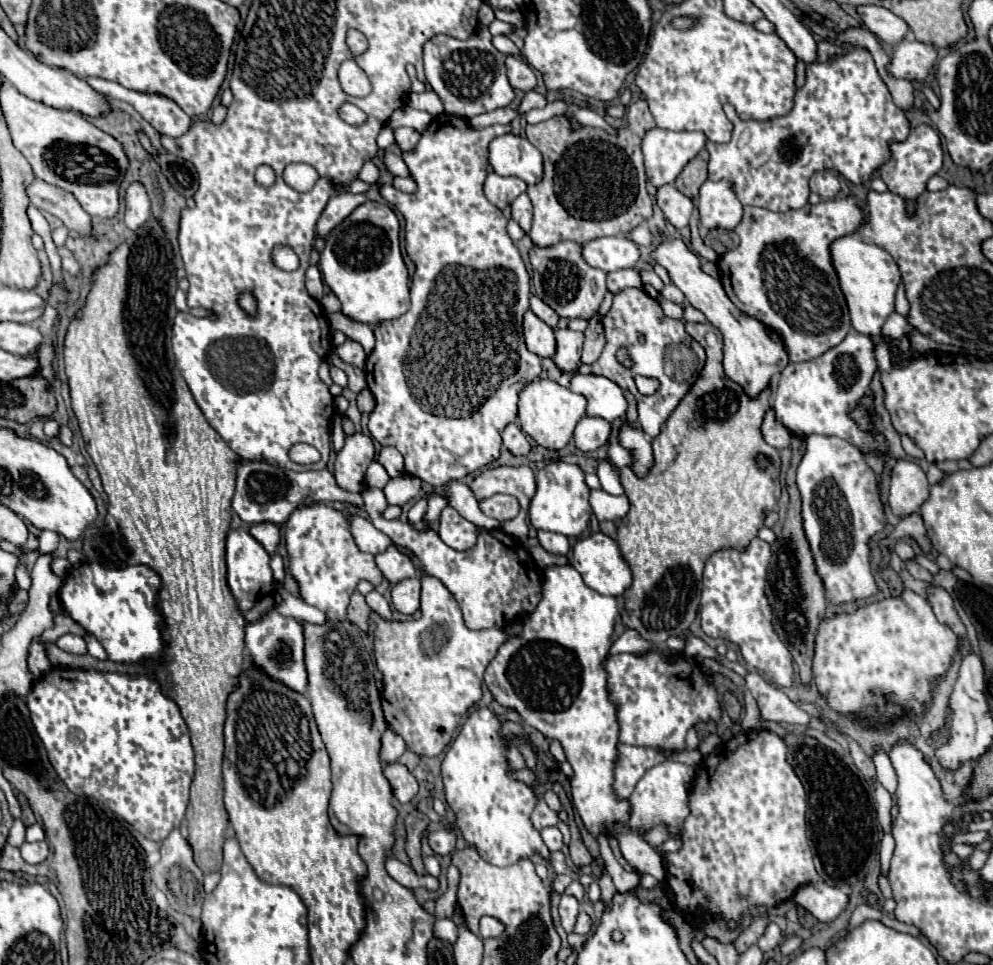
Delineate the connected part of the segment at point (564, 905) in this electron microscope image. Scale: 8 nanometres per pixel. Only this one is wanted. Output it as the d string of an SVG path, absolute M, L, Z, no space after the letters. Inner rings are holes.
M562 895L560 899L560 921L562 921L562 927L566 933L572 933L574 929L574 923L576 923L576 917L578 917L578 899L572 897L572 895Z

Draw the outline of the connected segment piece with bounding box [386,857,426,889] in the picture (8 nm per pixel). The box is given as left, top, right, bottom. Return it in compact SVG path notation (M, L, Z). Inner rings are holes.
M390 857L388 863L386 863L386 867L392 869L392 877L394 877L394 879L400 879L400 883L402 883L402 885L408 885L408 889L426 887L426 879L424 879L424 877L418 877L412 867L400 863L396 857Z

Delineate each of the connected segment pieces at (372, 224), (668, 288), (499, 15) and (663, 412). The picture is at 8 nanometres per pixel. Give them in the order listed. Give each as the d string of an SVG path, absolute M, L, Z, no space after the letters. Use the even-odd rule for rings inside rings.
M366 201L326 235L318 267L324 283L338 297L346 317L358 323L376 325L408 311L408 269L402 261L398 231L400 221L390 207ZM376 209L380 209L380 215Z
M664 285L664 289L660 291L660 295L664 297L664 299L670 299L670 301L674 301L674 303L678 303L678 305L684 305L684 293L676 287L676 285Z
M496 9L494 11L496 19L506 21L506 23L514 23L516 27L524 27L524 17L520 11L504 11L504 9Z
M624 289L624 293L614 295L614 303L610 311L602 319L604 333L606 333L606 345L600 355L600 359L584 367L580 365L580 373L596 373L604 375L612 381L616 381L622 389L630 389L638 401L638 421L644 433L660 433L662 425L670 417L670 413L676 409L676 405L682 401L682 397L690 391L692 379L696 377L696 371L704 367L706 353L700 343L696 343L688 333L682 321L664 317L662 307L656 299L652 299L644 289ZM638 331L644 333L644 343L638 341ZM624 347L632 359L632 367L622 367L616 359L618 349ZM634 375L642 377L656 377L660 381L660 387L654 395L642 395L634 385Z

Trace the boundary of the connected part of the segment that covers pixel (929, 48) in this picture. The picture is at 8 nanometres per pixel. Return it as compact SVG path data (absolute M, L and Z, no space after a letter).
M904 39L900 45L894 47L892 51L892 61L890 61L890 73L894 77L904 77L910 81L924 81L928 71L936 63L936 47L930 43L920 43L920 41L908 41Z

